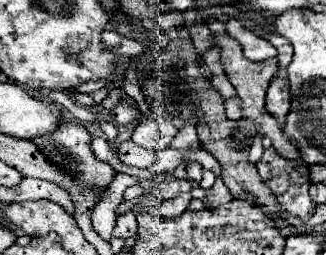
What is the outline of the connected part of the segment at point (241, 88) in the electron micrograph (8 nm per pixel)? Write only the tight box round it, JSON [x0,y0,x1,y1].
[210,20,278,120]

